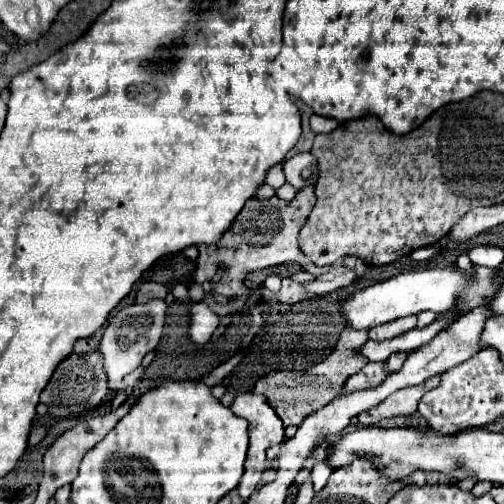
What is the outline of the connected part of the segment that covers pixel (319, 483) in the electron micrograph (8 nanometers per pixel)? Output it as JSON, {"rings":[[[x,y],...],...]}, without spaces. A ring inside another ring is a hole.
{"rings":[[[317,461],[315,467],[313,467],[313,471],[311,471],[311,479],[313,479],[313,489],[315,489],[315,493],[319,493],[319,491],[325,487],[329,475],[331,475],[331,469],[327,467],[327,463]]]}

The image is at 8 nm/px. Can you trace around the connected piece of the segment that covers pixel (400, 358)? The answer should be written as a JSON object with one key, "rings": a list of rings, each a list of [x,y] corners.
{"rings":[[[393,353],[393,355],[389,355],[389,359],[387,359],[385,365],[387,365],[390,374],[398,372],[403,363],[405,363],[405,359],[407,359],[405,353]]]}

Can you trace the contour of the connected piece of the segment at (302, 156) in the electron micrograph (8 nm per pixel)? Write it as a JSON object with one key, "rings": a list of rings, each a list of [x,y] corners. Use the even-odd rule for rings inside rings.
{"rings":[[[297,153],[295,157],[287,159],[283,163],[283,171],[287,177],[287,183],[293,185],[297,191],[315,185],[319,177],[319,165],[317,159],[311,153]]]}

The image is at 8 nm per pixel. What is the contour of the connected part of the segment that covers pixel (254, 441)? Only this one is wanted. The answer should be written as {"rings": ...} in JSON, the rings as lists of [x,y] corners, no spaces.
{"rings":[[[239,393],[235,397],[235,401],[231,403],[231,411],[237,415],[237,417],[243,417],[247,419],[249,423],[249,449],[247,449],[247,461],[245,461],[245,473],[237,485],[237,491],[239,491],[239,497],[243,499],[243,503],[249,501],[251,493],[255,491],[259,479],[261,479],[261,473],[265,469],[265,451],[277,443],[283,441],[283,423],[281,419],[275,415],[275,411],[271,409],[271,405],[267,401],[263,401],[261,395],[255,395],[255,393]]]}

